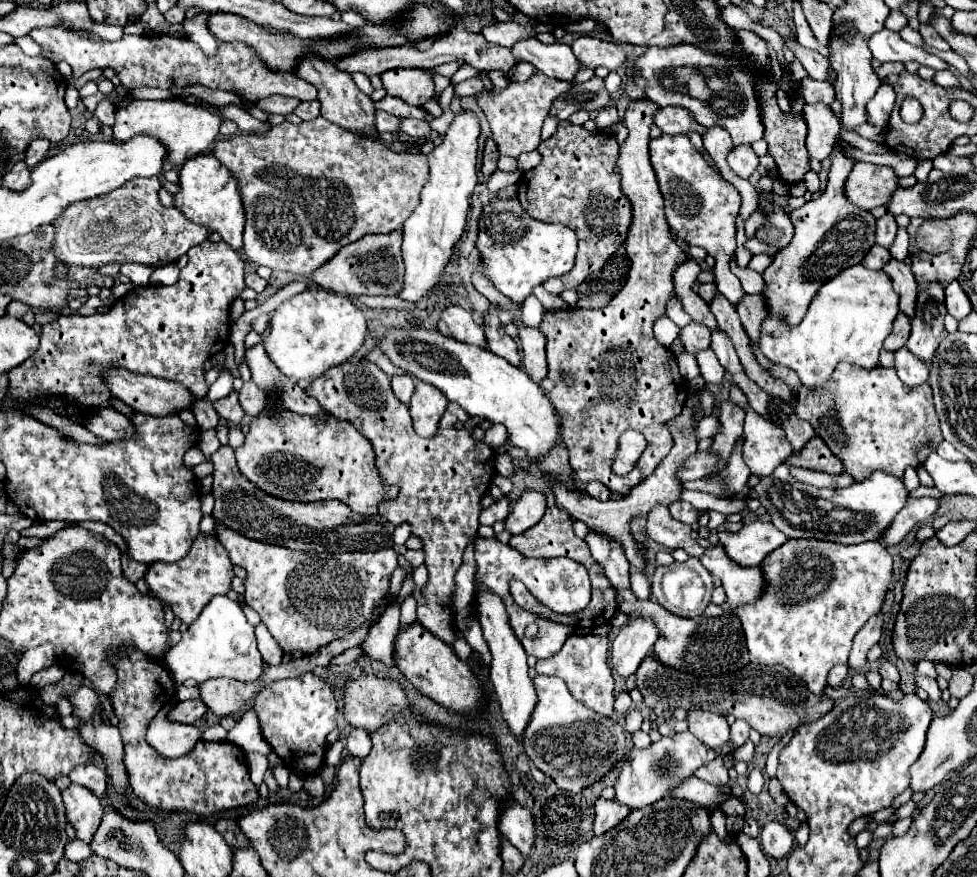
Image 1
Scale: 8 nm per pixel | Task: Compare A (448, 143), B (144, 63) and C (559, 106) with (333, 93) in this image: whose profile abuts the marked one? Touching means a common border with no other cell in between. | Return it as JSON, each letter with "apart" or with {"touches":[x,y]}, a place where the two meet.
{"A":"apart","B":{"touches":[306,81]},"C":"apart"}

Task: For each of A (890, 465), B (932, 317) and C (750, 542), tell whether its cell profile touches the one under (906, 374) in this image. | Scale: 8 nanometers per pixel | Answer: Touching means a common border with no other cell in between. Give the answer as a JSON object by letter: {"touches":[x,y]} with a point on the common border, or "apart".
{"A":{"touches":[904,381]},"B":{"touches":[916,355]},"C":"apart"}

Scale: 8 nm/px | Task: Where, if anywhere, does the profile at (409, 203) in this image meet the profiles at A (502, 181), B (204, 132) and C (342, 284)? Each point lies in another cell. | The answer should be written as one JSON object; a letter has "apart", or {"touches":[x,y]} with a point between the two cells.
{"A":"apart","B":{"touches":[255,132]},"C":{"touches":[351,243]}}

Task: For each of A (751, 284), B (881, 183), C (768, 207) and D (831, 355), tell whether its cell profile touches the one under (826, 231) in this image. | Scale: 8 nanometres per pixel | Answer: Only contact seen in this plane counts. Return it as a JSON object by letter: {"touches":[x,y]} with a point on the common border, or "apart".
{"A":{"touches":[763,283]},"B":{"touches":[847,197]},"C":{"touches":[792,236]},"D":{"touches":[811,299]}}

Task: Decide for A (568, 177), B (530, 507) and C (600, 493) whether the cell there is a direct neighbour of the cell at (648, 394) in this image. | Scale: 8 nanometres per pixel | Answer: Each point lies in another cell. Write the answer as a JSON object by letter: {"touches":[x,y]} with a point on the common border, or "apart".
{"A":{"touches":[623,193]},"B":"apart","C":{"touches":[602,483]}}

